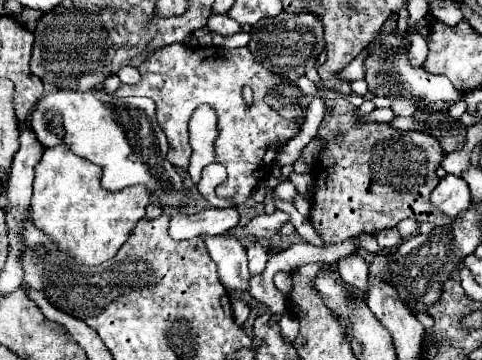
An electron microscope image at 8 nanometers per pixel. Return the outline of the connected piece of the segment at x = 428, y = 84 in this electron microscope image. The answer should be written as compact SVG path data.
M378 34L372 42L370 42L370 56L366 60L366 82L368 82L368 90L372 90L376 96L386 96L386 98L394 98L394 96L406 96L406 98L414 98L416 104L420 102L434 102L434 100L450 100L450 102L458 102L462 100L460 92L450 84L450 80L446 80L446 76L434 76L430 72L426 72L424 68L414 68L410 66L408 60L408 52L402 52L402 56L398 56L398 52L394 52L394 48L398 48L398 44L402 44L404 36L394 34Z

